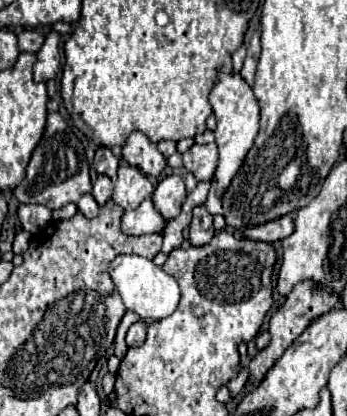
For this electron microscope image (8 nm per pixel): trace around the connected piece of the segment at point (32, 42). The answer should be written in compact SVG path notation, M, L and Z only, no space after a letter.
M23 29L17 35L17 39L19 39L19 49L29 51L29 53L37 53L41 49L41 45L43 45L43 35L33 31L33 29Z

